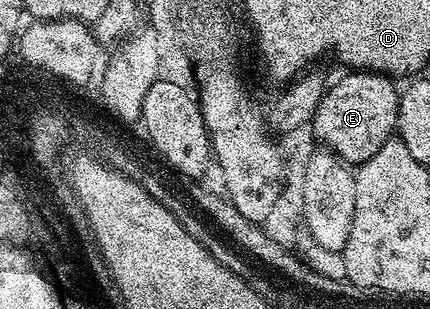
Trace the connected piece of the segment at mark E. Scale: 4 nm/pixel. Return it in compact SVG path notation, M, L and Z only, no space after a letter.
M350 70L338 81L331 83L324 95L320 106L314 115L312 131L319 140L319 145L325 146L329 151L334 152L341 160L346 161L351 166L357 166L368 162L384 142L388 142L395 135L398 126L398 97L399 89L394 89L395 81L389 76L384 76L380 72L364 72L361 70Z

